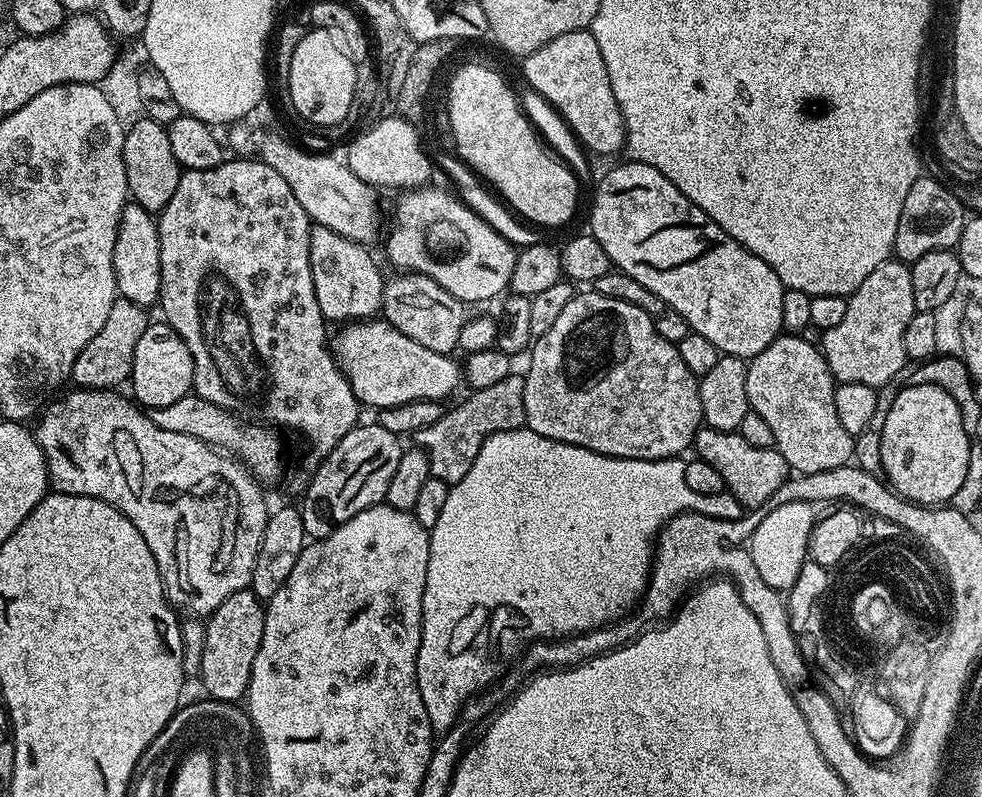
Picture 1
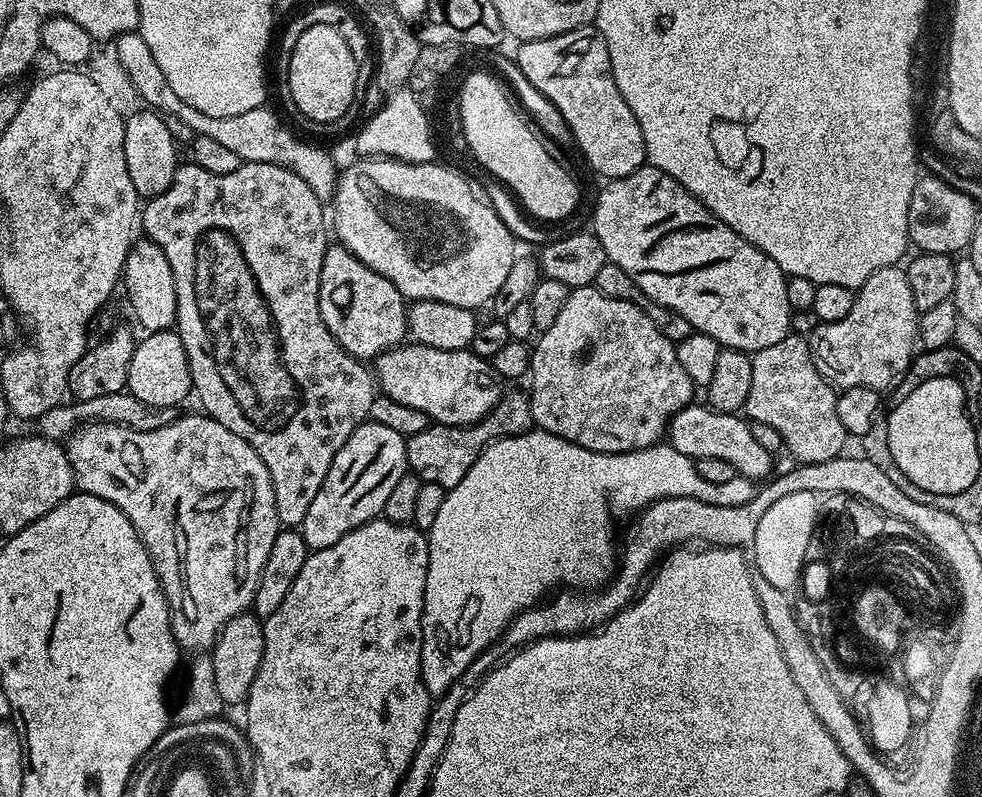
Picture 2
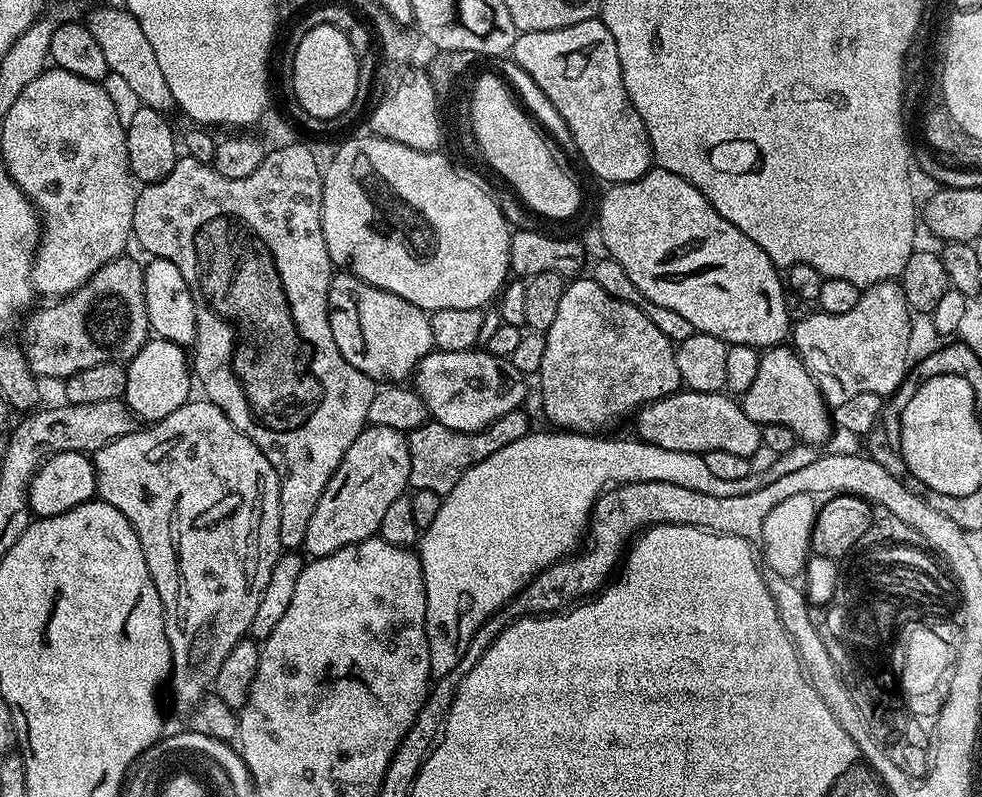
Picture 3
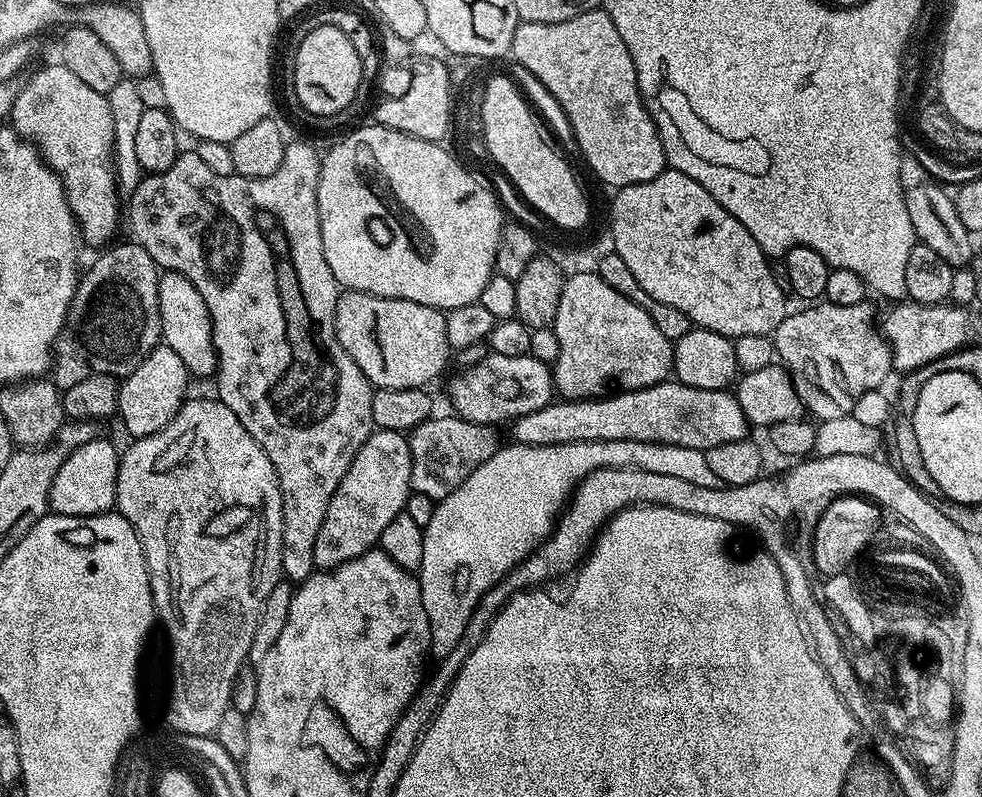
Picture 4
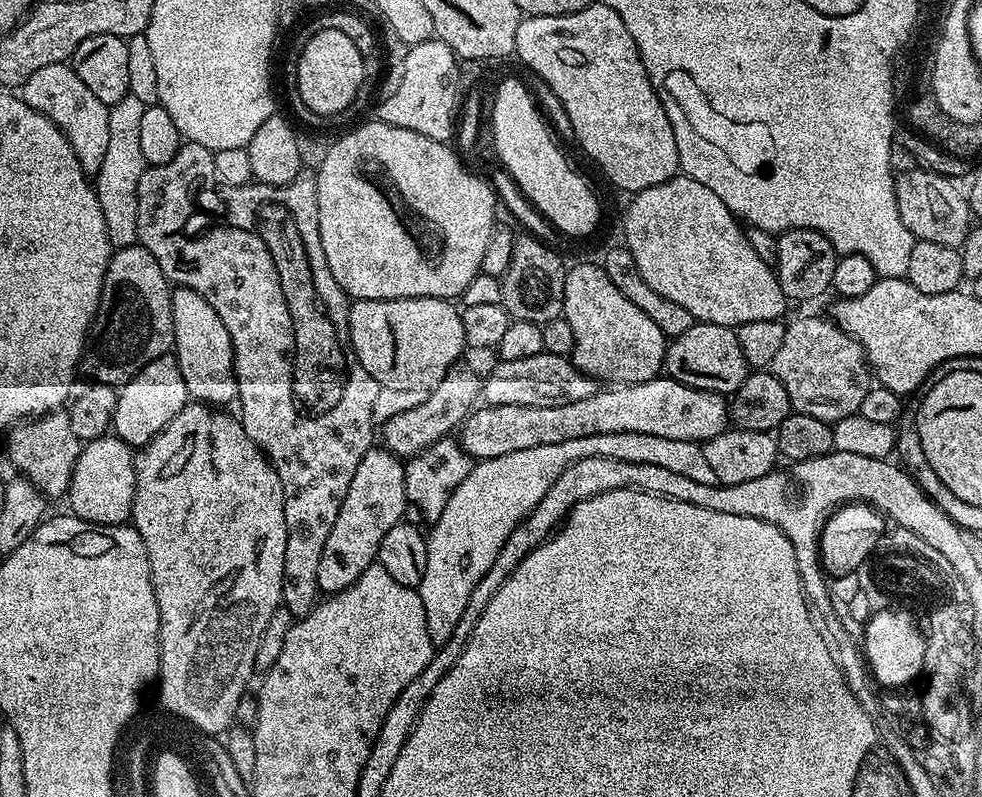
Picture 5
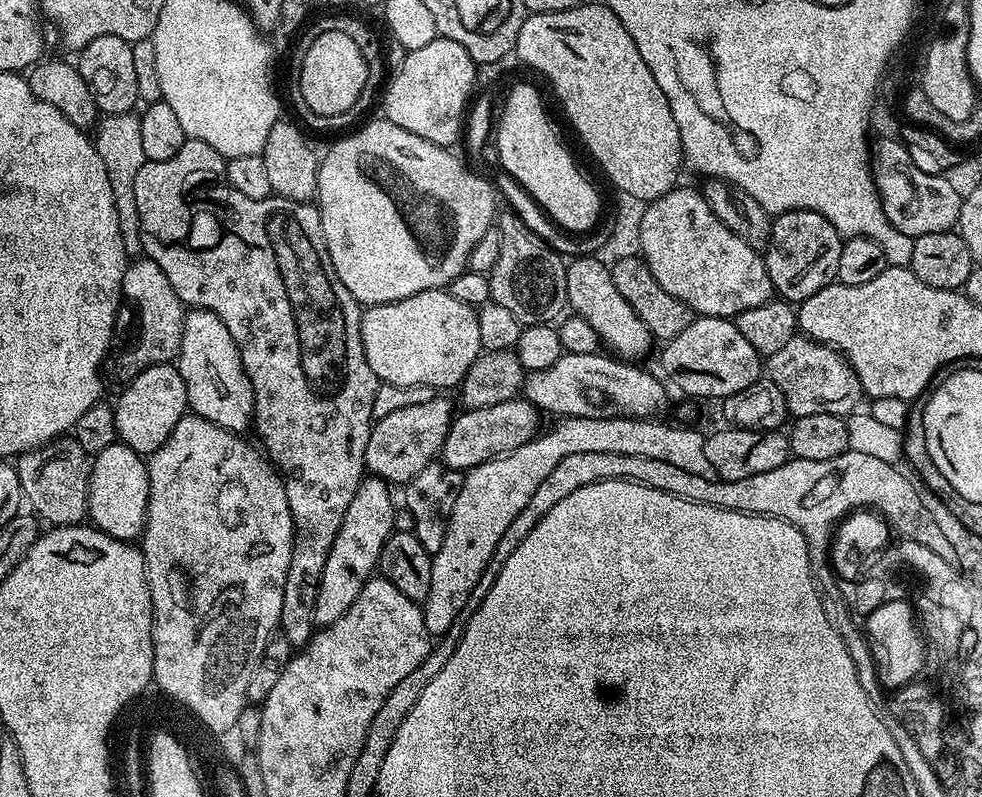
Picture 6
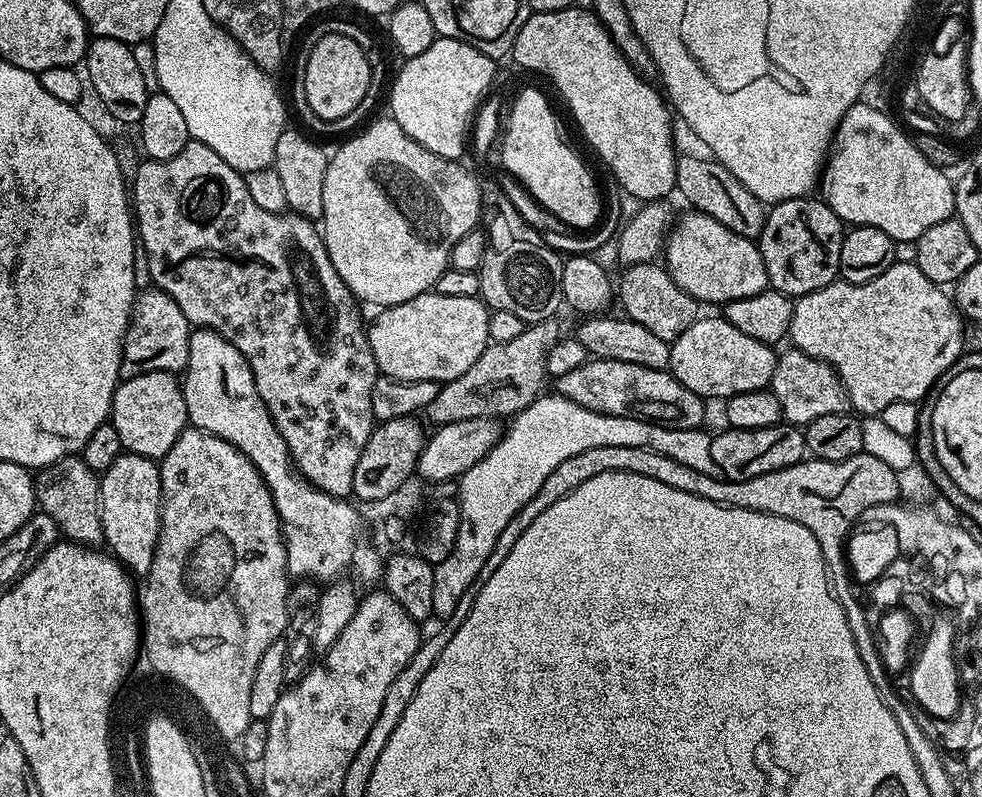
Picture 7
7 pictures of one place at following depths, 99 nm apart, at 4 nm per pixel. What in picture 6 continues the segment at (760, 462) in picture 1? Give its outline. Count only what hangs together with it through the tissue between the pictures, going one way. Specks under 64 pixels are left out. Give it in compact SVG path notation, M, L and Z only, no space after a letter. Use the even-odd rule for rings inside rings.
M523 398L498 402L498 406L469 408L461 413L461 416L459 413L453 419L439 455L439 459L447 468L457 470L477 468L495 460L497 456L518 450L522 445L529 444L542 428L540 409Z

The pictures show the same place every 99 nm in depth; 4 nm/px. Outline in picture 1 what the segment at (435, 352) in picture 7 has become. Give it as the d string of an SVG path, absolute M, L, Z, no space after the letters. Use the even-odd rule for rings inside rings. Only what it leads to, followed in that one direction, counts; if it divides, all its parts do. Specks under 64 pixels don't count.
M321 224L313 227L310 234L310 270L314 278L314 294L318 298L318 310L322 310L325 321L355 322L375 317L384 306L384 285L386 276L380 273L374 257L362 244L342 238L342 234L334 234L334 230L326 230Z

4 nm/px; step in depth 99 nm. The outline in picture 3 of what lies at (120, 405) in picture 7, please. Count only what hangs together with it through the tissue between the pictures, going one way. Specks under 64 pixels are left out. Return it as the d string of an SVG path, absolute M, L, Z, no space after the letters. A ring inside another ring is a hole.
M150 338L142 346L142 350L138 350L138 354L127 361L126 367L126 390L122 399L137 421L155 422L166 418L174 414L174 410L187 404L193 395L194 376L190 371L189 357L185 349L174 342Z

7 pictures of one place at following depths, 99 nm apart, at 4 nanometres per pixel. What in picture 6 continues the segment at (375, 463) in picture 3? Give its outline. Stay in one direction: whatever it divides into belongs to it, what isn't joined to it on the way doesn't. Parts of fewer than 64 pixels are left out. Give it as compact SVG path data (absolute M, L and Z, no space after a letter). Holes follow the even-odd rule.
M375 478L361 480L358 490L354 494L354 502L350 502L350 510L346 510L346 514L342 518L342 526L330 546L330 554L326 558L326 570L322 570L322 582L318 586L318 602L314 606L314 618L317 625L323 626L338 622L338 618L342 618L342 614L346 614L346 610L350 610L350 606L354 606L354 598L358 598L358 594L362 594L362 586L366 586L366 582L373 579L380 563L382 546L393 533L392 523L396 508L394 503L392 504L391 491L393 492L393 489L385 481Z

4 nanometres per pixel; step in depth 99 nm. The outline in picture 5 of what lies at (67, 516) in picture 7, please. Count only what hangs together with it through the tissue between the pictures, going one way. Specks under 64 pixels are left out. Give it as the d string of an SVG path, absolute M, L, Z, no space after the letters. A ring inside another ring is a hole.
M67 411L45 412L42 416L29 418L15 425L7 436L8 460L20 471L17 473L23 479L29 480L46 498L67 497L74 466L82 447L78 434L74 434L70 426Z

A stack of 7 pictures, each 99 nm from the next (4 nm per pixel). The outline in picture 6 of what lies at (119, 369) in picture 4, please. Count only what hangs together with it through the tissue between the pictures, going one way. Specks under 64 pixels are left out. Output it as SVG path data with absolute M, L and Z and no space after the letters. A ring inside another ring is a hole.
M147 258L133 259L124 270L122 303L116 313L116 327L111 347L120 348L116 364L127 374L135 374L150 366L173 363L180 355L185 305L181 304L170 278L162 274L158 262Z

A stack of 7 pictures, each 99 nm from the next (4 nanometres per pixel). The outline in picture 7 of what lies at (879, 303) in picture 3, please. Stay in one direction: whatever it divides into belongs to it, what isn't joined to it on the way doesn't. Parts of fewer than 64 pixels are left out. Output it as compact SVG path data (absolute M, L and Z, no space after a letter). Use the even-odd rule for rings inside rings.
M789 347L787 351L777 355L770 385L770 391L776 395L778 402L782 402L782 414L787 423L806 426L814 422L814 418L822 418L822 414L849 411L848 395L831 366L818 358L810 358L810 354L799 352L797 348Z

